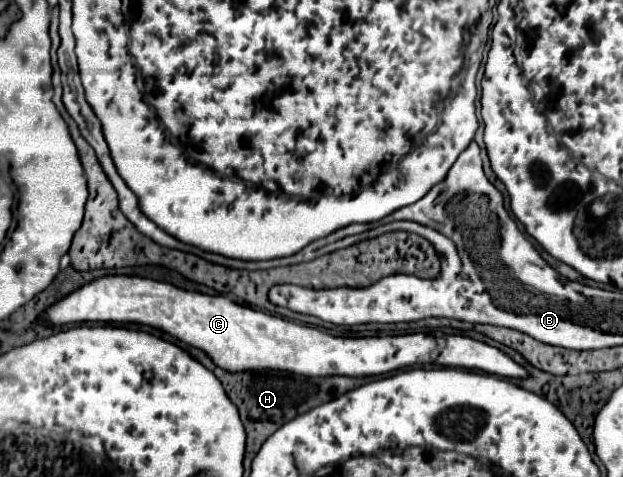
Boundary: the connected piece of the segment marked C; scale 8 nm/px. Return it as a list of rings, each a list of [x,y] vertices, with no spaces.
[[[110,275],[100,277],[78,291],[70,293],[56,305],[52,305],[44,313],[44,321],[52,321],[54,325],[78,323],[78,321],[104,321],[104,323],[142,323],[170,333],[172,337],[198,347],[210,355],[210,359],[226,371],[252,371],[252,369],[282,369],[306,377],[326,377],[326,375],[382,375],[402,367],[412,367],[414,363],[430,363],[430,353],[436,347],[436,339],[426,333],[410,333],[410,335],[386,335],[386,337],[332,337],[316,327],[296,325],[292,321],[284,321],[280,317],[272,317],[268,313],[238,305],[224,295],[202,295],[194,291],[178,289],[170,283],[160,283],[144,277],[128,277],[128,275]]]

